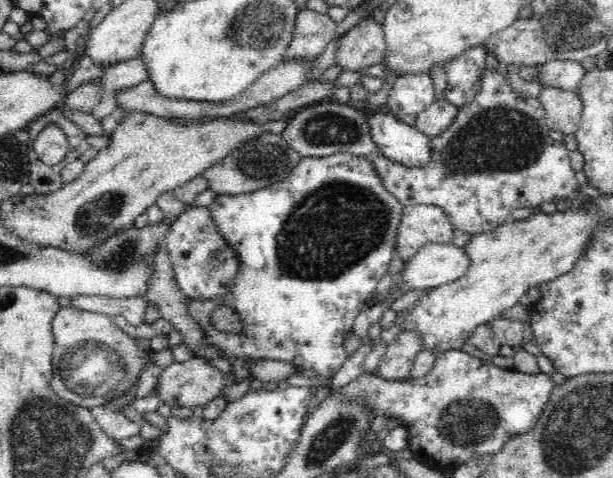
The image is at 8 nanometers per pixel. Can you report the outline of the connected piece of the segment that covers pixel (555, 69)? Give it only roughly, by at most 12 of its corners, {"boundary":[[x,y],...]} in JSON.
{"boundary":[[576,60],[540,69],[543,87],[576,91],[585,75]]}

